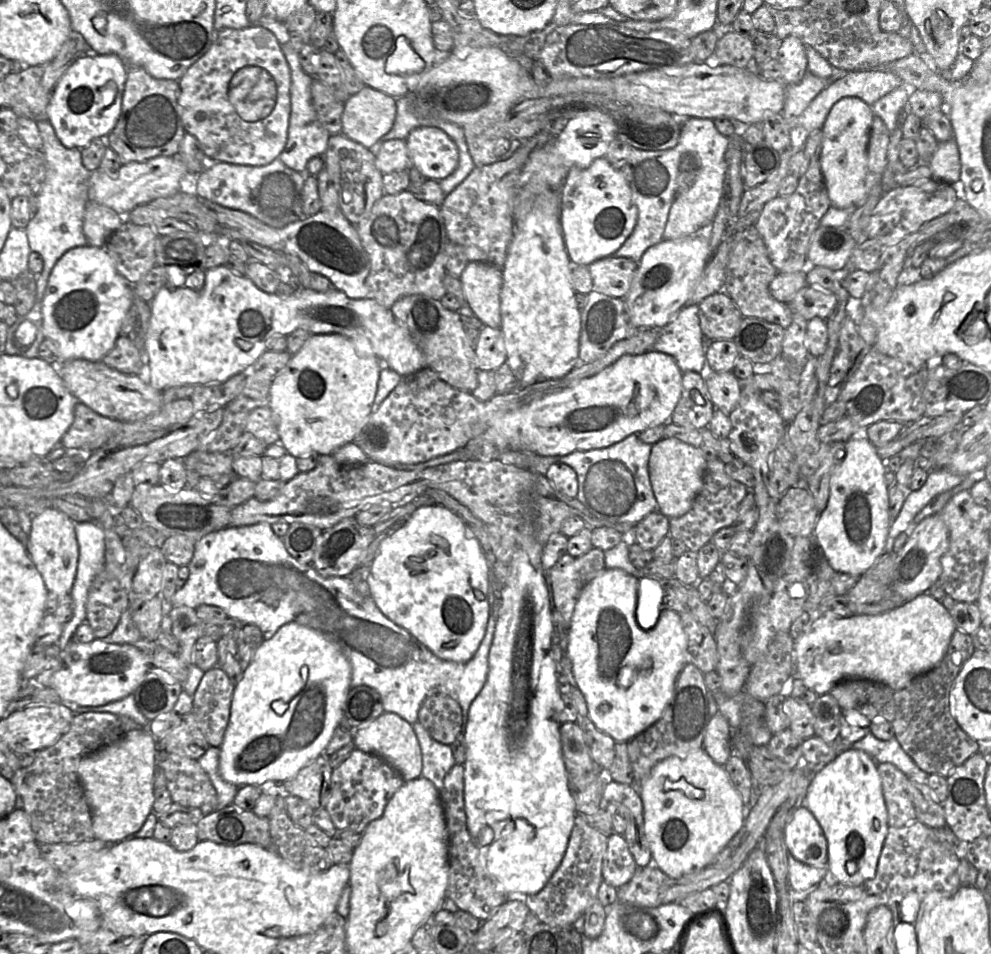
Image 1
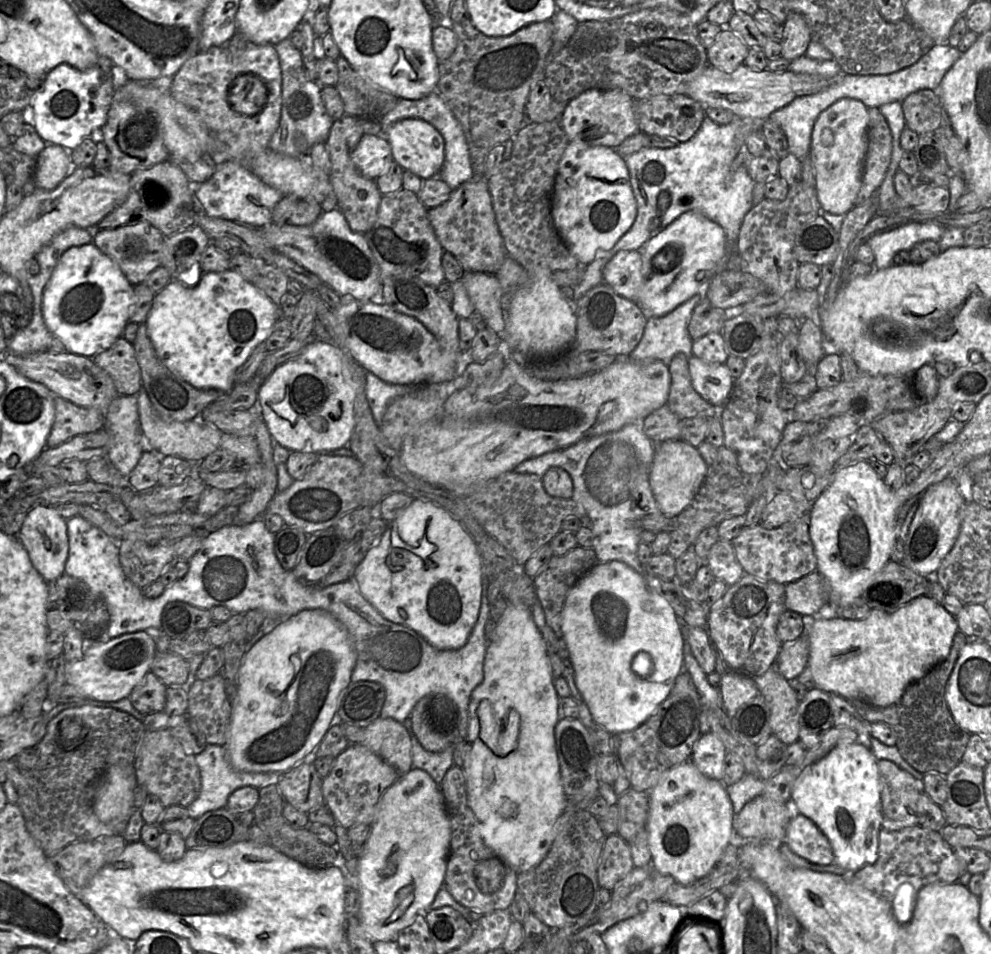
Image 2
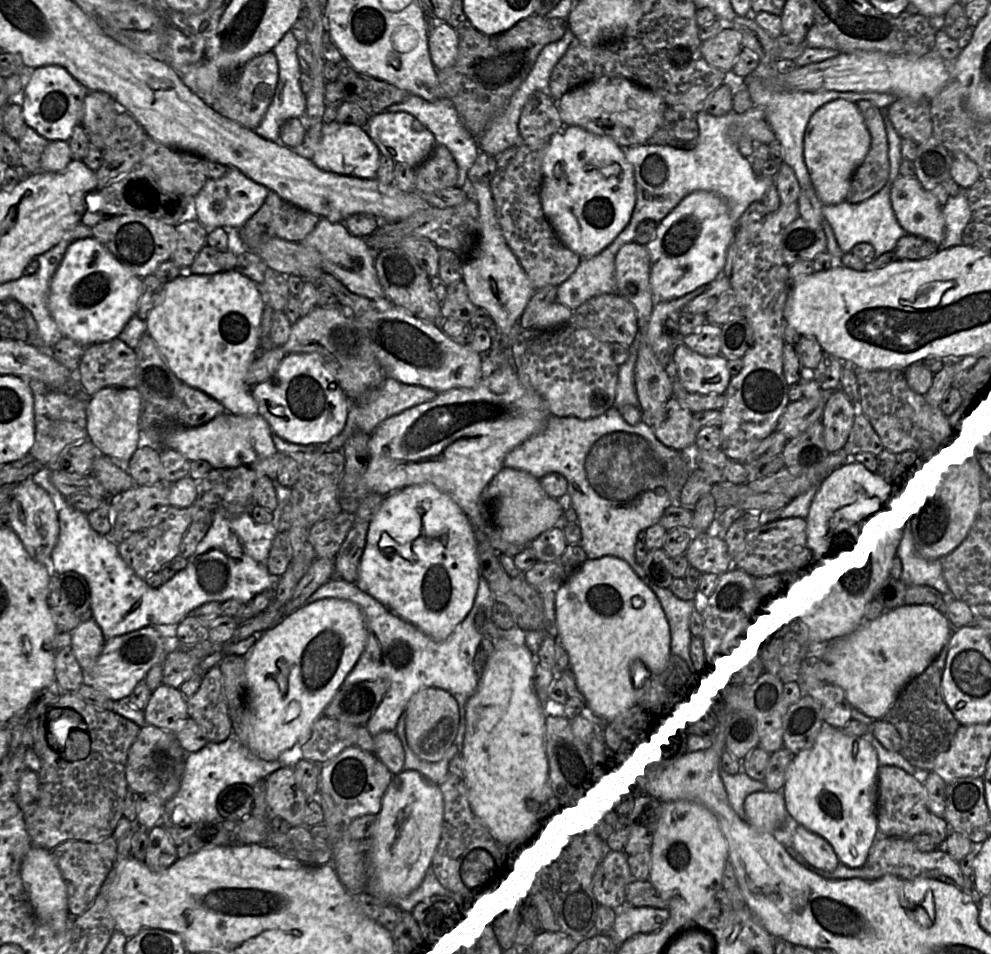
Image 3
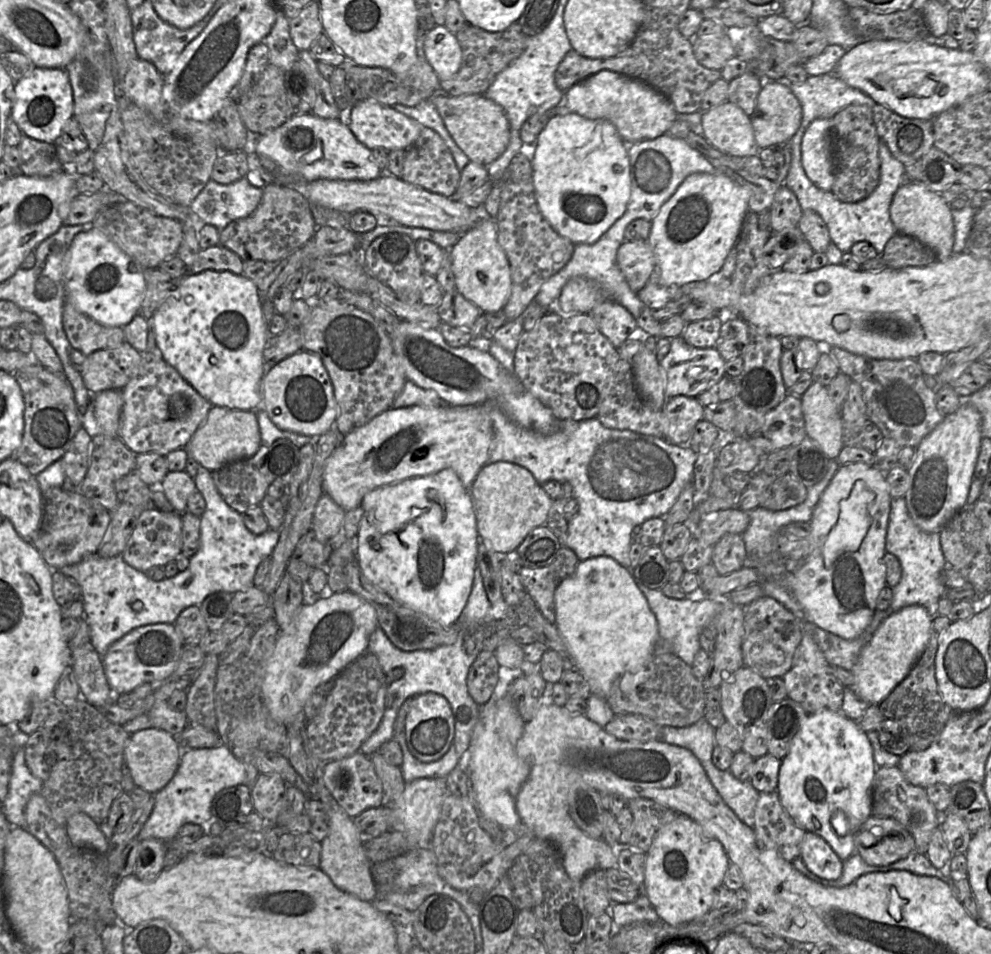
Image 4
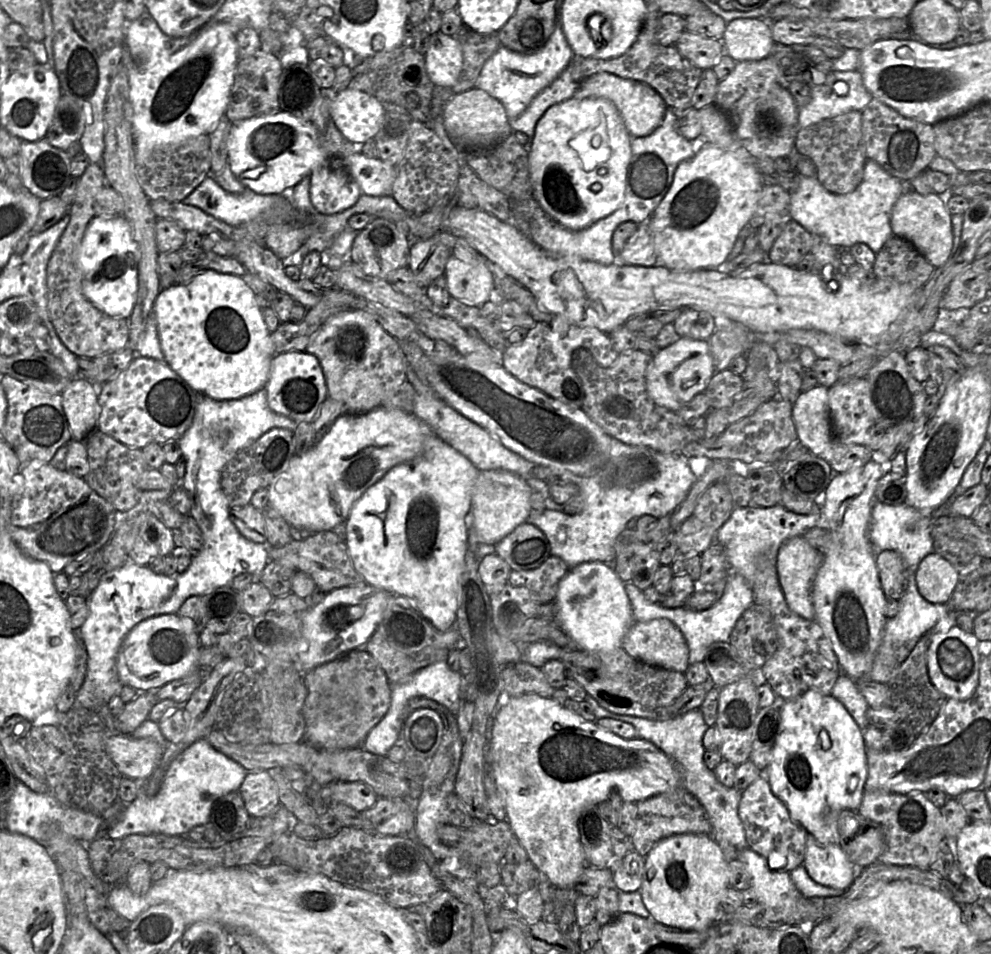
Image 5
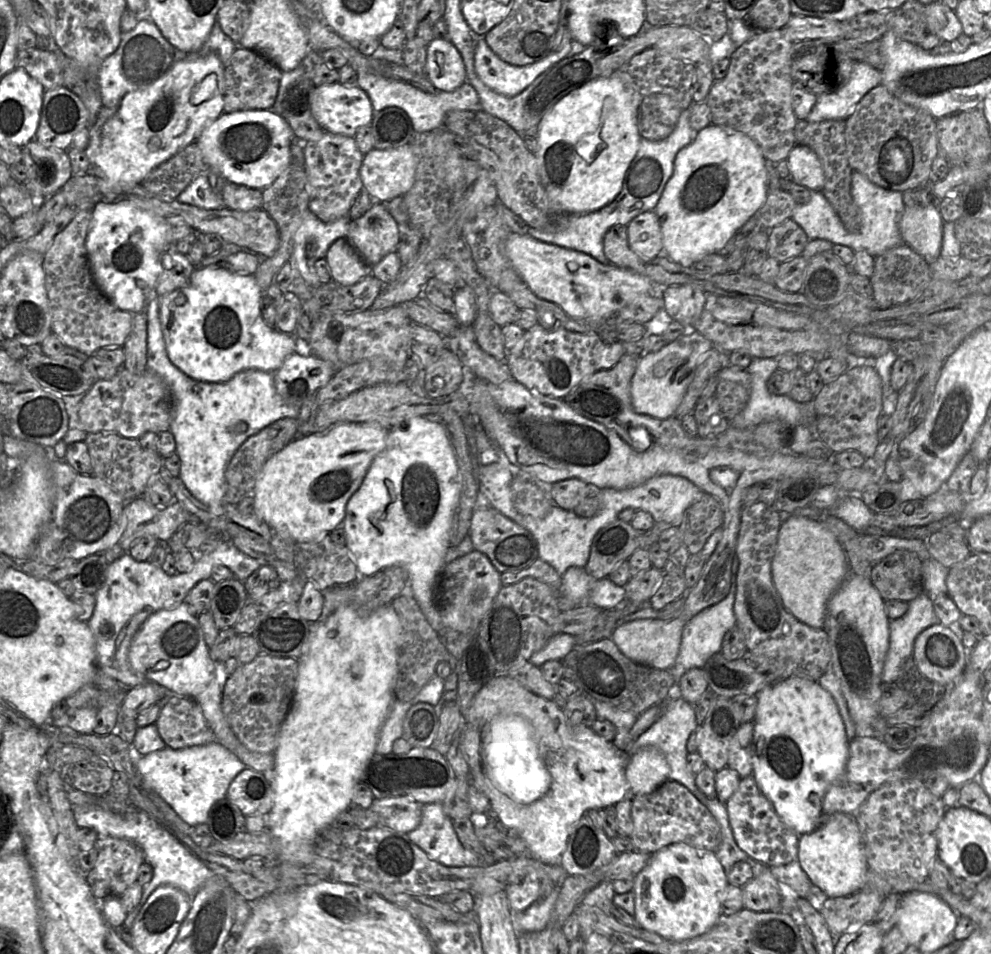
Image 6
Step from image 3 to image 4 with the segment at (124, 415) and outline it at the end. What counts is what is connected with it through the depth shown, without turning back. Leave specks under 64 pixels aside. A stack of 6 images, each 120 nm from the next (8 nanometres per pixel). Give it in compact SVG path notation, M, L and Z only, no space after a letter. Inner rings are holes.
M119 389L92 394L88 406L82 411L83 428L91 437L99 433L118 436L123 402Z

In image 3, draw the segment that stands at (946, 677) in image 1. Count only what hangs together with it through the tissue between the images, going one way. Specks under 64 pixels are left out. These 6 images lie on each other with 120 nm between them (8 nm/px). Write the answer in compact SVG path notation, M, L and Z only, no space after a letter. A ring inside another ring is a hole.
M949 643L943 646L938 657L919 675L911 679L899 692L895 702L881 718L891 723L901 736L900 754L915 768L931 772L936 759L945 753L960 726L946 705L941 680L945 669Z

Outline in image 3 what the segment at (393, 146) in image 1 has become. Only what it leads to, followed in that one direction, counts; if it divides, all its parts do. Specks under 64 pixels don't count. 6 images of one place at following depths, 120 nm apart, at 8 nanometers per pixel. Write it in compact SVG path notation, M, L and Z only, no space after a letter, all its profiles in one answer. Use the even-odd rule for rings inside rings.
M334 120L324 123L321 141L311 161L325 171L362 179L373 179L377 177L380 156L377 145L369 137L365 128L353 124L341 124Z

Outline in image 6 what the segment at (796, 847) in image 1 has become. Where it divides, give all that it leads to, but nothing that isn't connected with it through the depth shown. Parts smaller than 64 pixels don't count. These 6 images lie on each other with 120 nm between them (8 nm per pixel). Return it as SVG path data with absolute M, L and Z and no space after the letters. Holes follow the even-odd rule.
M841 812L831 814L816 830L800 836L797 860L811 883L829 898L860 891L869 869L858 822L852 814Z

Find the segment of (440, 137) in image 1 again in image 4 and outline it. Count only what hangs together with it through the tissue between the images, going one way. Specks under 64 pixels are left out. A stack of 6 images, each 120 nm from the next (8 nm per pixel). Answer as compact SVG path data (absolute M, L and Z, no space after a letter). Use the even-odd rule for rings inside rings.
M363 100L351 107L348 114L348 126L355 137L368 148L381 147L389 151L407 150L418 139L423 127L393 107L375 100Z

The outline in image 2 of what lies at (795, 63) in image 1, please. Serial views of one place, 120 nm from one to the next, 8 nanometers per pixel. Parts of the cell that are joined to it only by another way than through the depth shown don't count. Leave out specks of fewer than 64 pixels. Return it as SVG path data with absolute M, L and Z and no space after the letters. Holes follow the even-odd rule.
M790 13L781 27L781 57L789 62L806 54L811 31L805 18L799 13Z

